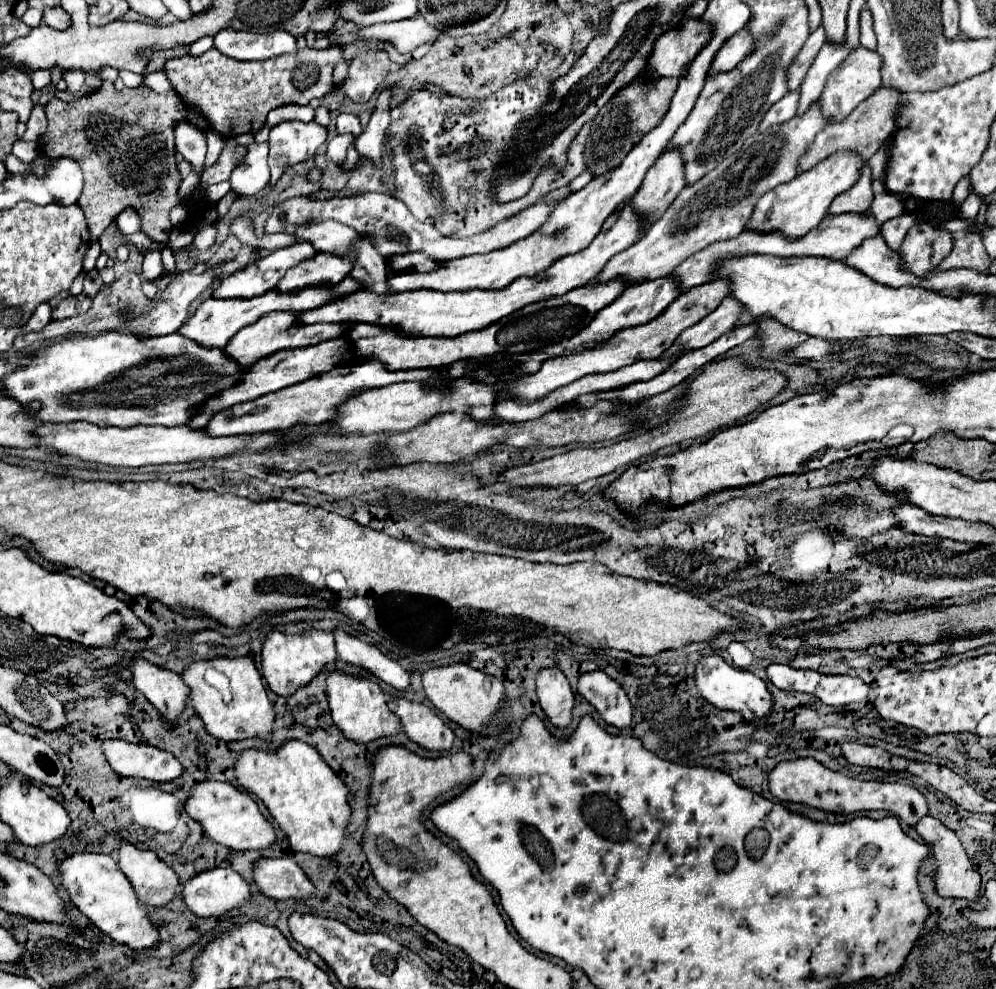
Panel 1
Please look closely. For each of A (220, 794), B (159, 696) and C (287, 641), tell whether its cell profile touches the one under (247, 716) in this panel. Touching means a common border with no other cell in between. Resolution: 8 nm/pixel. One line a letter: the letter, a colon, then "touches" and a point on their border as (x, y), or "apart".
A: apart
B: touches (187, 686)
C: touches (262, 678)

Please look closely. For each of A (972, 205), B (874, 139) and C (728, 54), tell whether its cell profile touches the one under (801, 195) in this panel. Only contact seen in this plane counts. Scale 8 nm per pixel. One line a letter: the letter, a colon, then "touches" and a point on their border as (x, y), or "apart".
A: apart
B: touches (830, 156)
C: apart

